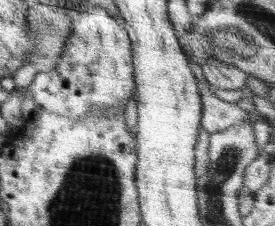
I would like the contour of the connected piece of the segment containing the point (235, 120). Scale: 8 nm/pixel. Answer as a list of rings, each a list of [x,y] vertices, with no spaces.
[[[185,49],[183,51],[188,56],[188,62],[191,64],[191,70],[197,81],[197,89],[202,102],[200,126],[210,134],[221,132],[227,127],[242,123],[243,121],[249,121],[253,126],[258,115],[248,113],[237,107],[236,103],[228,103],[217,98],[214,91],[209,89],[209,84],[201,66],[193,60],[189,50]]]

